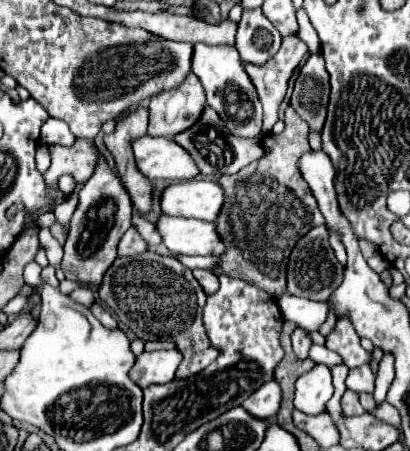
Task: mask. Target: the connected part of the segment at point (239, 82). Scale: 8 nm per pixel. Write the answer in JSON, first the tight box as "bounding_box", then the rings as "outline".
{"bounding_box":[191,44,261,138],"outline":[[[193,44],[193,58],[191,58],[191,70],[197,74],[197,78],[203,84],[203,90],[207,94],[207,104],[223,116],[223,122],[231,130],[231,134],[241,138],[257,138],[261,134],[261,104],[255,92],[255,86],[251,78],[245,72],[245,64],[239,58],[239,52],[233,44]]]}

